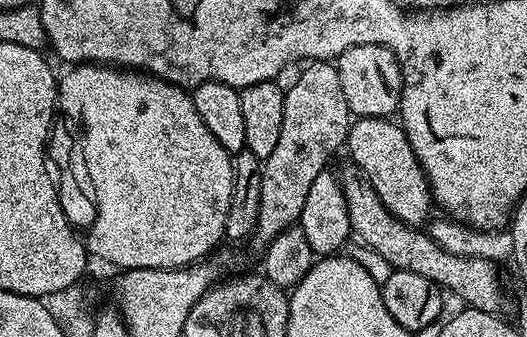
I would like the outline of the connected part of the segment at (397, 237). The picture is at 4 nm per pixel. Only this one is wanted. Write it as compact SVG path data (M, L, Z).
M345 161L341 168L336 168L335 174L347 201L350 232L365 247L379 253L393 269L419 273L419 277L427 277L427 281L436 283L446 292L454 291L465 307L474 307L492 315L502 310L500 307L505 303L505 291L501 288L501 275L491 260L480 259L477 255L456 255L440 247L431 236L424 235L416 226L396 219L379 201L375 189L371 189L365 174L353 162Z

